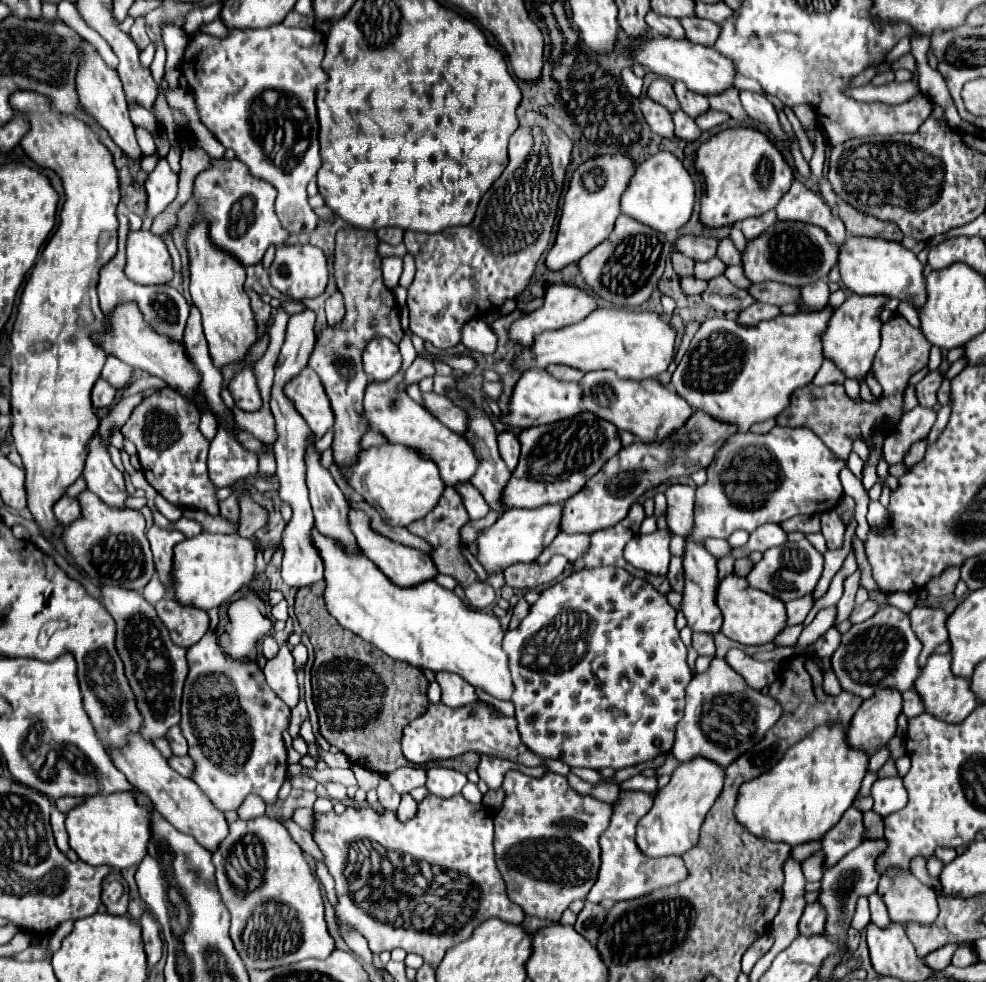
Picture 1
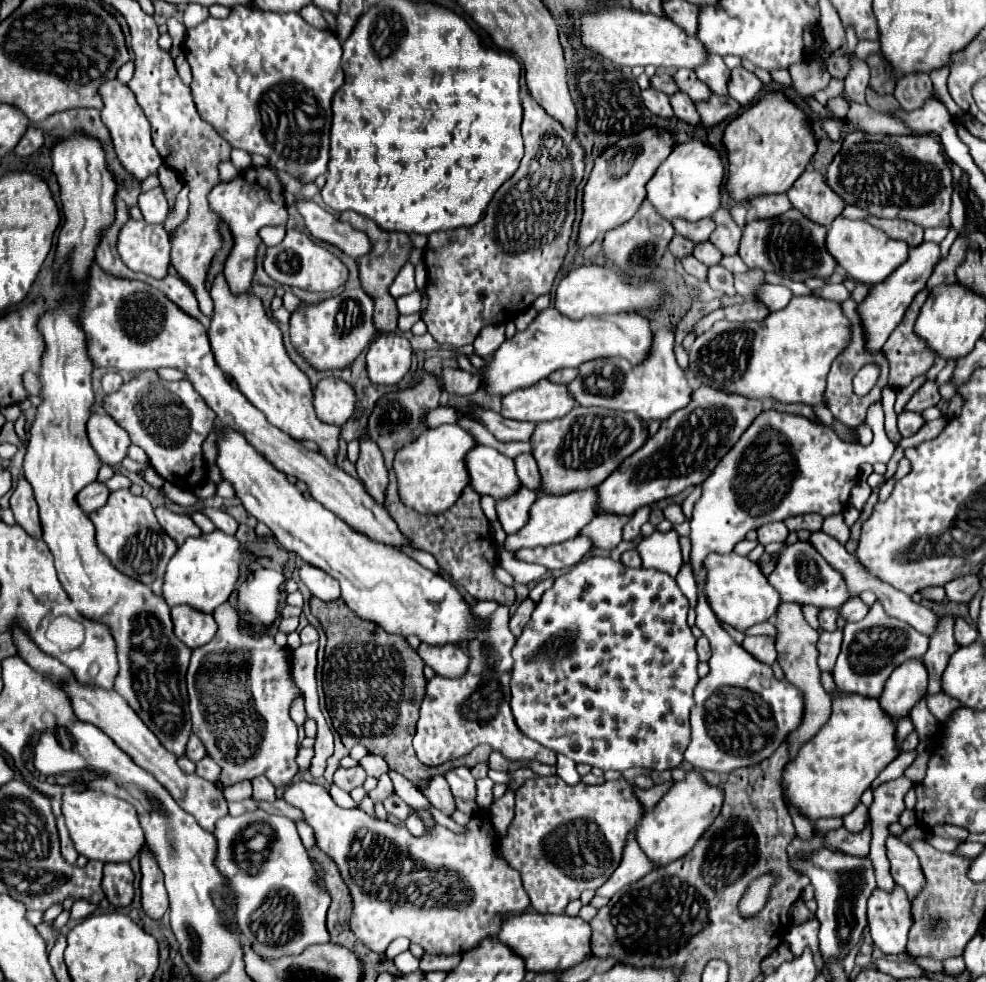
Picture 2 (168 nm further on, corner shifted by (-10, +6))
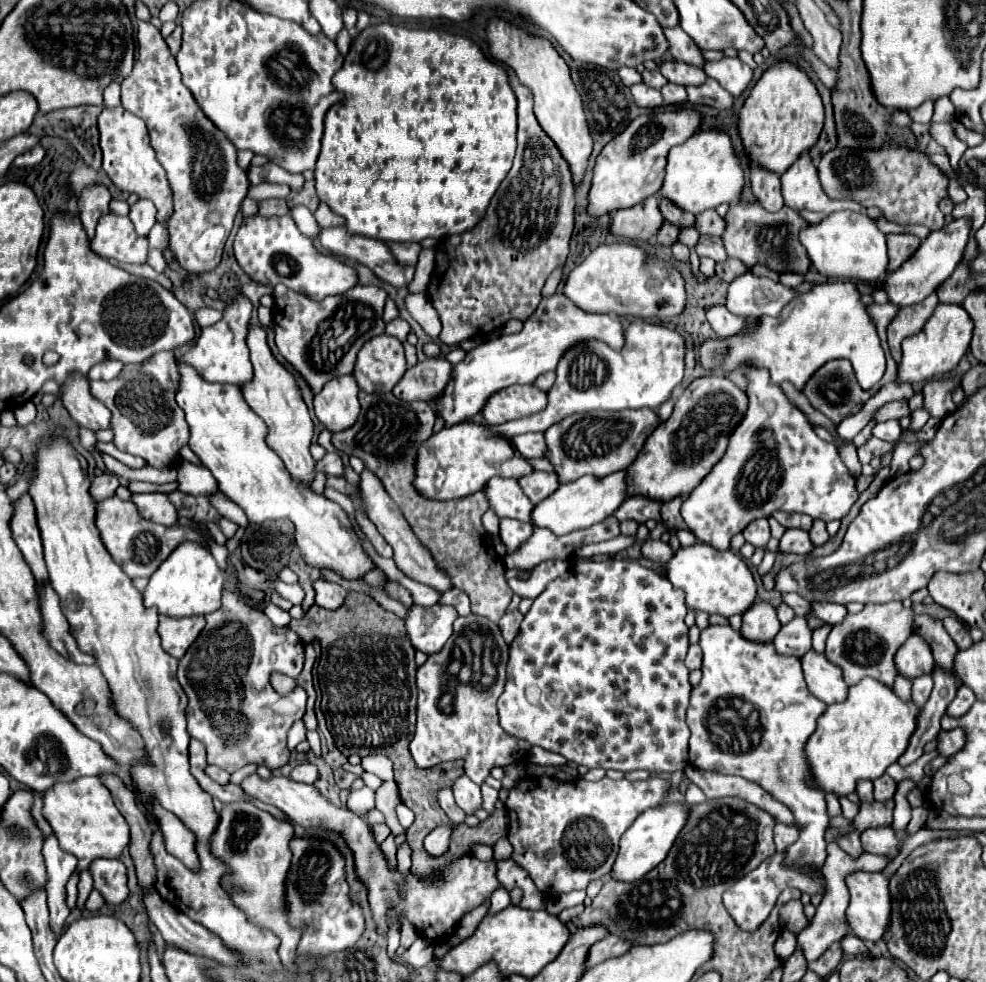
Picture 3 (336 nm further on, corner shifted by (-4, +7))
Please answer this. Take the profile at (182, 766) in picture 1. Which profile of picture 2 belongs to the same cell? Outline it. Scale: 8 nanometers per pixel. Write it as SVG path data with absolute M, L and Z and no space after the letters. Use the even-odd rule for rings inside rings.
M203 758L203 760L199 760L199 762L197 762L197 772L195 772L195 774L219 786L219 774L221 774L221 766L219 766L219 764L215 764L211 758Z

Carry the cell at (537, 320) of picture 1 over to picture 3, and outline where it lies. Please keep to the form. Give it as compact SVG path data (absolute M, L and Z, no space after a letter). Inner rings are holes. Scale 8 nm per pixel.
M627 243L599 245L581 265L577 265L563 287L565 297L569 297L577 307L589 313L615 313L619 317L641 317L641 319L659 319L669 321L685 309L685 287L679 271L667 263L659 261L653 255L647 255L643 249Z

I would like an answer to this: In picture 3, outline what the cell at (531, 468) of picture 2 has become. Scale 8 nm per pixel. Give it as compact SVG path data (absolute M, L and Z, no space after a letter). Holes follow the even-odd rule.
M535 471L535 473L521 477L519 485L525 491L525 495L531 499L531 503L537 505L539 501L549 497L559 487L559 481L557 481L557 475L553 475L553 473Z

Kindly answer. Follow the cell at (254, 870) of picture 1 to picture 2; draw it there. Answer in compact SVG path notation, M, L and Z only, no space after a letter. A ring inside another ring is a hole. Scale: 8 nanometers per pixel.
M253 810L241 816L221 818L215 824L213 836L217 840L215 866L225 876L229 890L233 890L239 930L259 956L279 958L281 954L301 954L311 944L329 942L325 914L331 898L323 886L313 882L313 864L293 820L285 816L273 816L263 810Z

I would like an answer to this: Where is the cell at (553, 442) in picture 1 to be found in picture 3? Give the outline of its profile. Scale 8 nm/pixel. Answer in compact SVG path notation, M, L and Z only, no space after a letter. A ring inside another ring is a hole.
M637 409L637 411L589 411L587 415L569 415L565 421L551 425L545 431L547 453L545 457L551 459L559 481L575 481L581 475L605 477L615 471L623 471L641 451L645 439L653 433L659 425L657 413L651 409Z

